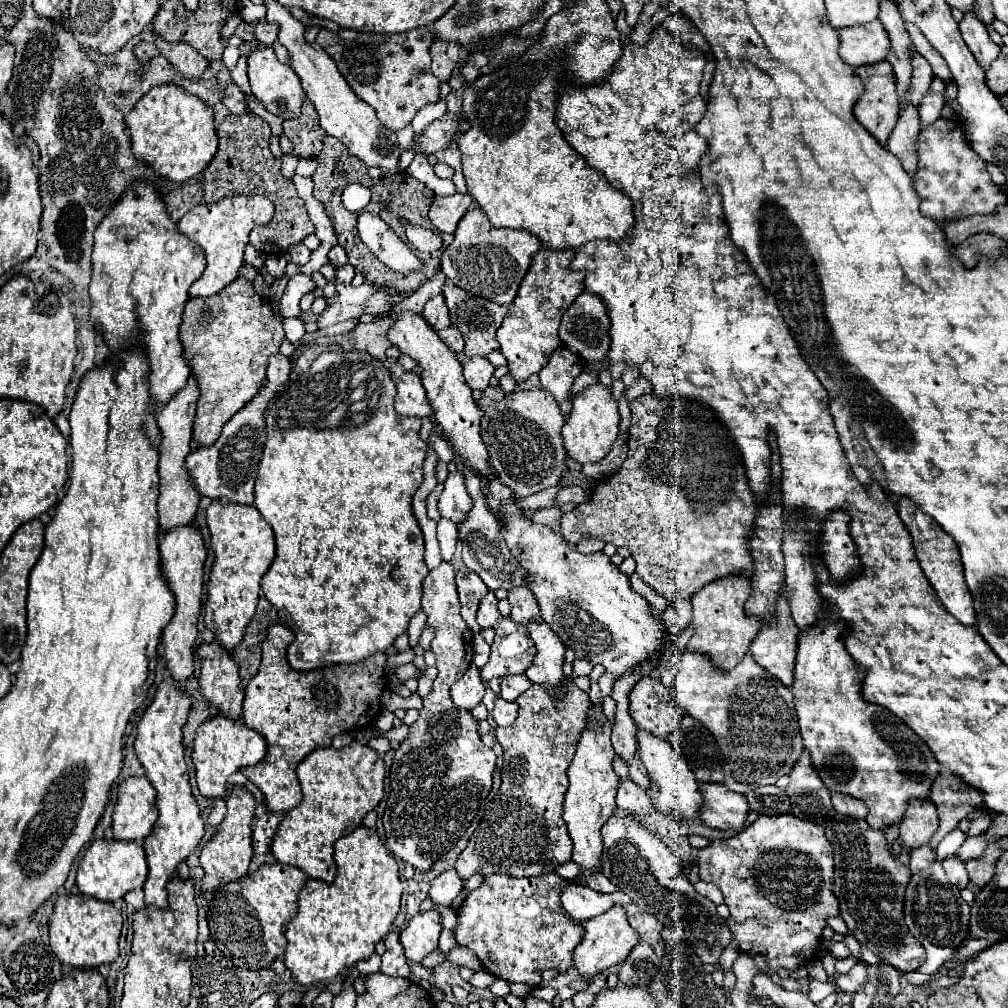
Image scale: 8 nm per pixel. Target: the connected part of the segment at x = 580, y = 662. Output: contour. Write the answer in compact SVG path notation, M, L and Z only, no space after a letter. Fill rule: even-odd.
M576 659L574 661L574 671L572 671L572 677L588 677L590 671L592 671L592 663L590 661L584 661L584 659Z

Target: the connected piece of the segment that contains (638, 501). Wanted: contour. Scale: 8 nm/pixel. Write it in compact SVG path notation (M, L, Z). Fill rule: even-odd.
M646 393L646 395L640 395L640 397L632 399L630 409L632 409L632 423L630 423L630 431L628 431L628 435L630 435L628 459L620 467L620 471L616 471L614 475L610 475L606 479L596 481L596 485L592 489L592 495L590 495L590 499L586 503L576 505L570 513L566 513L562 517L562 537L564 537L564 541L572 543L572 547L582 537L598 537L602 541L610 541L612 545L626 547L630 551L630 555L634 557L634 561L636 561L636 573L642 577L642 581L646 585L650 585L652 589L656 589L662 597L668 599L670 605L660 617L662 617L664 625L668 627L670 635L678 637L690 623L690 599L700 587L704 587L706 583L710 583L710 581L714 581L718 577L726 577L726 575L732 575L732 573L746 573L748 575L748 563L752 563L752 559L748 559L748 547L744 547L744 543L748 541L748 525L752 525L752 515L756 515L756 499L754 499L754 493L752 493L752 489L748 485L742 455L740 455L736 443L732 443L732 437L730 437L728 429L722 425L722 421L718 419L718 415L710 407L706 407L706 405L702 405L698 401L680 397L680 395L660 399L654 393Z

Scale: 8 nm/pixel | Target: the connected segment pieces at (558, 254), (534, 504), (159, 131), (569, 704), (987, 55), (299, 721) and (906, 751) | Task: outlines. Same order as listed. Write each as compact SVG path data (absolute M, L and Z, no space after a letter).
M540 249L532 259L526 277L520 283L518 295L512 301L508 315L504 317L502 327L496 331L500 353L508 359L508 369L516 383L522 383L530 375L538 373L548 363L550 355L562 345L558 337L562 315L584 291L584 271L568 269L572 257L572 249Z
M550 487L550 491L540 491L536 495L530 495L526 499L516 499L516 507L522 507L522 509L544 509L544 507L550 507L554 503L554 497L560 489L558 487Z
M174 83L152 87L126 115L126 125L132 135L134 155L174 183L184 183L204 171L218 151L212 107Z
M568 681L564 703L552 703L544 687L530 687L518 699L518 719L512 727L496 727L494 735L504 749L502 787L486 807L468 847L456 861L460 879L476 873L508 873L514 877L536 877L554 871L570 859L572 839L562 819L562 801L568 789L566 769L580 731L586 727L590 707L588 693Z
M972 11L964 13L964 19L960 21L960 33L982 69L988 69L988 65L1000 55L1000 47L988 37L984 23L980 23Z
M270 625L262 645L262 665L246 685L244 723L262 733L268 741L266 757L252 769L242 773L264 793L270 811L288 813L302 799L302 789L296 777L298 763L314 749L328 747L340 733L362 729L374 723L380 711L382 691L388 687L384 673L386 653L378 651L356 663L328 665L324 669L294 671L286 659L286 649L292 643L294 631L284 625Z
M822 599L822 609L816 613L816 625L798 633L798 651L796 651L796 667L794 667L794 683L792 695L798 713L800 733L804 739L804 749L810 753L812 763L830 791L848 793L852 797L864 799L870 807L866 821L870 827L886 829L892 823L898 823L906 811L906 803L910 797L928 797L936 767L926 769L930 765L938 765L932 759L928 745L894 713L888 709L874 705L862 697L862 675L858 665L844 647L844 639L848 637L848 625L840 617L840 609Z

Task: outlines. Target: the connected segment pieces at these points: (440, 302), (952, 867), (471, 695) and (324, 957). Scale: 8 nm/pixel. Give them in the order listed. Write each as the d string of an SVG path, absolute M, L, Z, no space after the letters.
M444 295L432 297L432 299L424 305L422 315L424 315L424 319L426 319L436 331L450 327L450 317L448 317L448 307L446 307L446 303L444 303Z
M948 855L944 861L942 861L942 867L948 875L948 879L958 887L958 889L964 889L968 885L968 871L966 871L966 865L964 861L958 859L958 855Z
M470 665L468 671L460 681L452 685L452 701L460 709L472 709L478 705L484 697L484 683L480 679L480 669L476 665Z
M360 825L348 835L336 839L334 861L338 865L334 883L326 885L320 881L306 881L304 889L298 895L298 913L286 929L288 947L284 953L284 963L292 971L294 979L304 987L314 985L318 981L332 981L340 971L356 965L356 961L368 959L374 953L376 943L388 935L400 911L402 883L398 877L398 863L374 829Z

